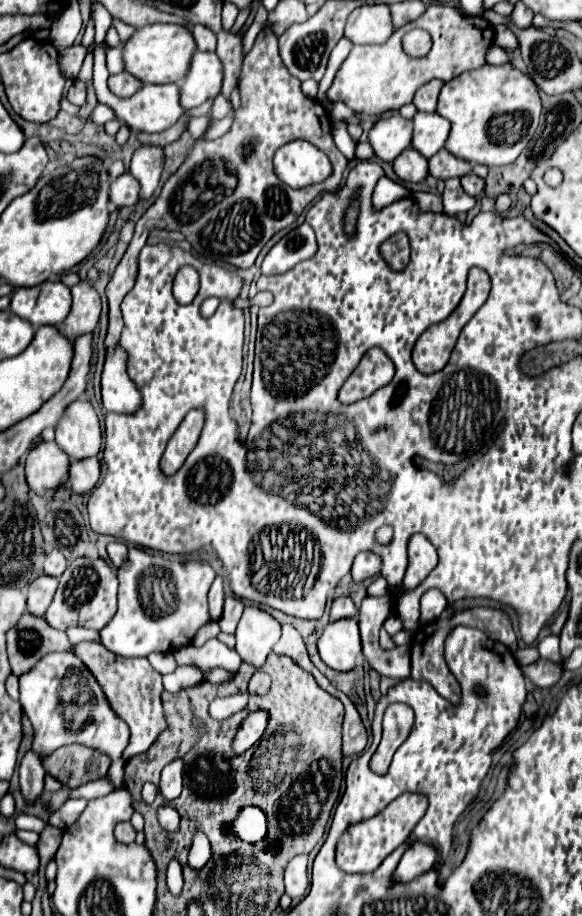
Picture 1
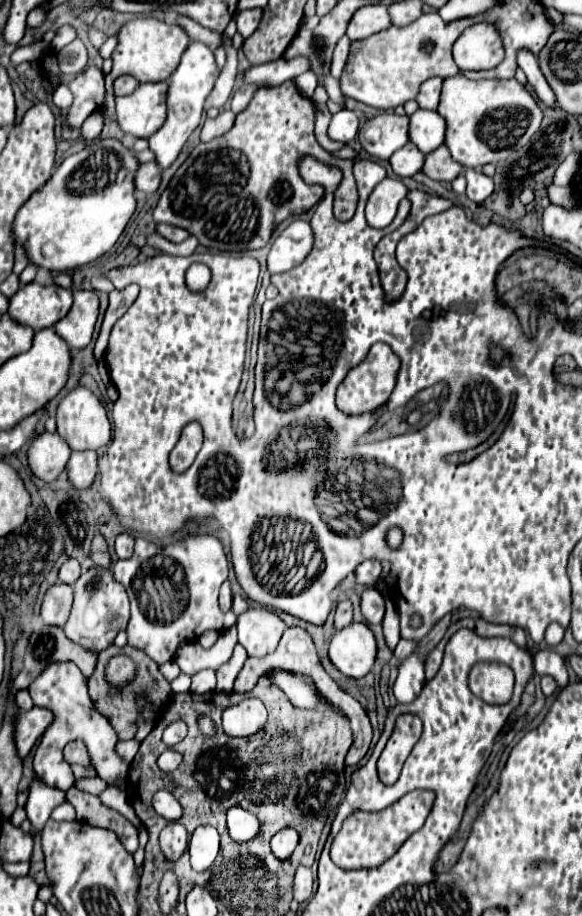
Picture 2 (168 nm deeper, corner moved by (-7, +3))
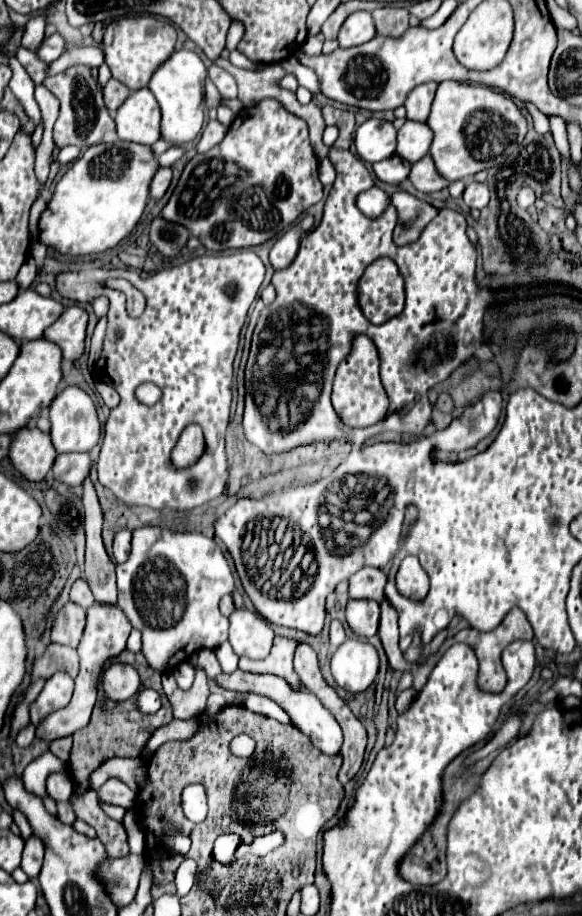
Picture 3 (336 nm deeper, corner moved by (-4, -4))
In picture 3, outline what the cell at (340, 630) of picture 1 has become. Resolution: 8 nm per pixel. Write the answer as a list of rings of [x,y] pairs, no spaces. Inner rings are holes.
[[[346,640],[332,656],[332,676],[346,692],[364,692],[378,674],[378,652],[362,640]]]

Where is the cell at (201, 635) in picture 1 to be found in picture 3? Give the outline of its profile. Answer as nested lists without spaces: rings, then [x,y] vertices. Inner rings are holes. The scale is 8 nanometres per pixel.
[[[195,668],[195,680],[190,690],[175,693],[175,678],[171,673],[162,674],[162,686],[164,692],[168,694],[168,700],[172,702],[174,708],[174,718],[194,718],[204,710],[206,700],[208,700],[208,678],[201,668]]]

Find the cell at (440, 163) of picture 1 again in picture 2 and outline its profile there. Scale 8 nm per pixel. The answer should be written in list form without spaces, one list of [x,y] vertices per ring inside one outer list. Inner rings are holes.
[[[441,145],[439,149],[425,155],[425,165],[421,171],[435,181],[453,181],[463,171],[463,167],[457,165],[449,157],[449,151],[445,149],[445,145]]]

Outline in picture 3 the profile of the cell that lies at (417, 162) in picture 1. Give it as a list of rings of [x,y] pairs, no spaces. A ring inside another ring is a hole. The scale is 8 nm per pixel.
[[[392,156],[392,158],[386,158],[386,160],[382,160],[382,162],[376,162],[372,168],[374,168],[376,176],[378,176],[382,182],[400,184],[402,180],[408,178],[412,164],[406,164],[406,160],[402,160],[400,156]]]

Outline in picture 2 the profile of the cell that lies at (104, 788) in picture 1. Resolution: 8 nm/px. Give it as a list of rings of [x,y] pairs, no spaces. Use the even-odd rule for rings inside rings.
[[[33,779],[31,791],[29,791],[29,801],[25,805],[27,819],[33,825],[33,833],[41,833],[53,807],[61,805],[65,801],[65,793],[53,787],[47,787],[41,779]]]

